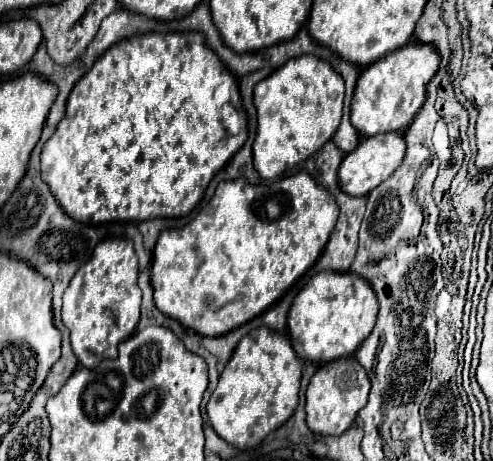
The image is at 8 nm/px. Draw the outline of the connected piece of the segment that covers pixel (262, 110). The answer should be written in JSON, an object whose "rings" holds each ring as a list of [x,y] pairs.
{"rings":[[[313,55],[289,59],[283,67],[259,81],[253,91],[257,109],[257,135],[253,143],[253,165],[263,179],[275,179],[317,153],[337,131],[343,115],[343,77]]]}

